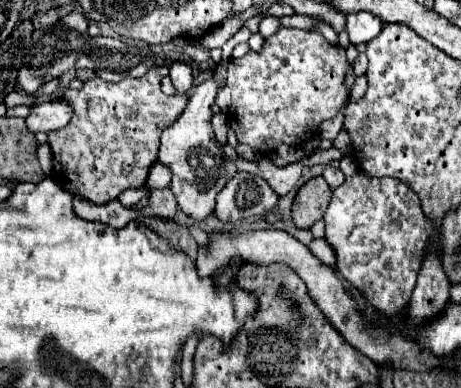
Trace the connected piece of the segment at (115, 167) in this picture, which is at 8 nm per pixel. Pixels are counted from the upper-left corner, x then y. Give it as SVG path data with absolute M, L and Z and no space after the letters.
M154 66L146 76L140 78L126 78L122 82L104 82L102 78L94 76L92 80L84 82L80 90L66 90L60 98L70 102L74 108L74 118L68 126L48 132L48 144L54 154L54 182L58 182L66 192L72 196L86 198L94 204L108 204L118 198L120 192L130 188L144 188L148 172L158 158L160 134L184 112L188 104L186 94L166 96L160 90L162 78L168 76L168 66Z

